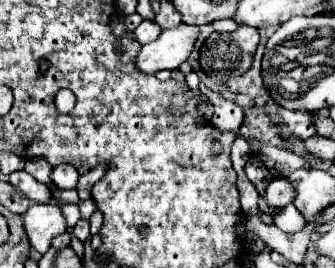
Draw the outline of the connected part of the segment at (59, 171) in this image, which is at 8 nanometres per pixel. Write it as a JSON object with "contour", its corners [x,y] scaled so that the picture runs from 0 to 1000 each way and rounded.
{"contour":[[[188,608],[188,616],[158,623],[152,668],[176,705],[224,705],[230,698],[230,668],[236,668],[236,638],[218,616]]]}

